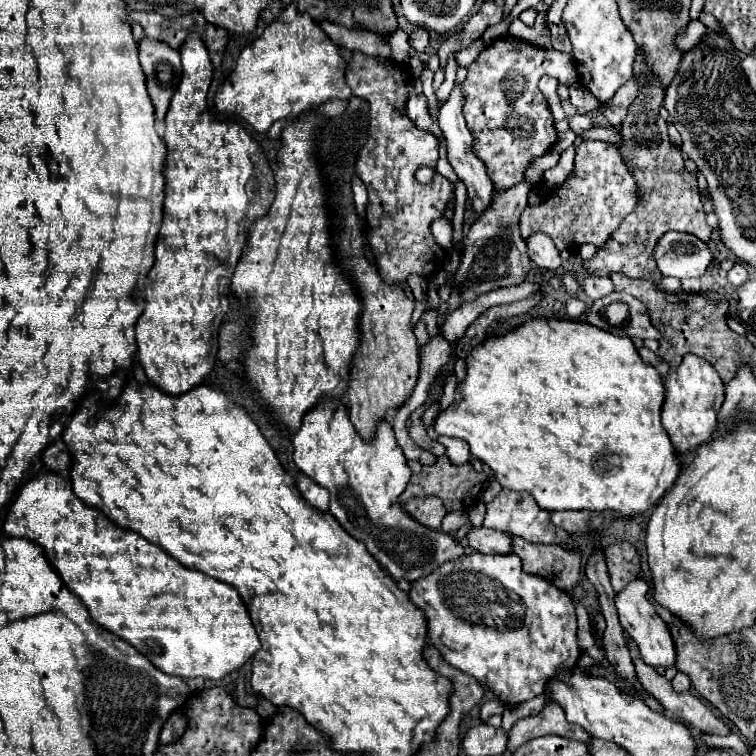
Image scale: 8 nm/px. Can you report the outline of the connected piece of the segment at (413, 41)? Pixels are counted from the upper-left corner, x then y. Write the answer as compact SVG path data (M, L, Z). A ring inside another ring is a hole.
M416 29L416 31L412 31L410 33L410 47L414 49L414 51L424 51L426 49L426 41L428 41L428 31L424 31L424 29Z

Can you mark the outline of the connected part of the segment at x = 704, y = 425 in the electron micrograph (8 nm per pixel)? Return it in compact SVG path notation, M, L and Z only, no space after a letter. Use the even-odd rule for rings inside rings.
M684 355L682 365L664 379L666 397L662 405L662 425L670 435L670 441L678 455L692 451L712 439L718 423L718 411L724 401L724 383L716 369L698 355Z

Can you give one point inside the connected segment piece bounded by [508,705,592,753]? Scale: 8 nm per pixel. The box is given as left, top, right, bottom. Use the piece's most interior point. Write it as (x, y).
(550, 721)

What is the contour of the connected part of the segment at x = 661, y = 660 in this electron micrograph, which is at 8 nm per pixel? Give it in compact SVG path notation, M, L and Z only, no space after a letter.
M634 579L632 585L628 585L628 589L624 589L622 593L616 595L614 601L616 601L620 625L636 641L636 645L640 649L640 657L644 659L644 663L654 665L654 667L670 669L670 667L676 665L674 639L672 639L672 633L670 633L668 625L660 619L654 605L648 601L648 591L650 591L650 587L648 587L648 583L644 579Z

